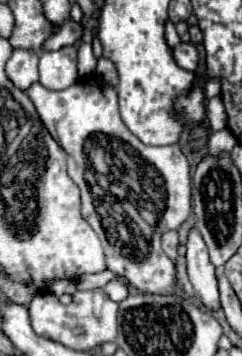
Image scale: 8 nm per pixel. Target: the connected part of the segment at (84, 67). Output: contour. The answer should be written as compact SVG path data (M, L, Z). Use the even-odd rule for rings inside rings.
M82 42L78 50L78 74L80 78L86 78L94 70L96 70L96 58L92 54L92 46L88 42Z

